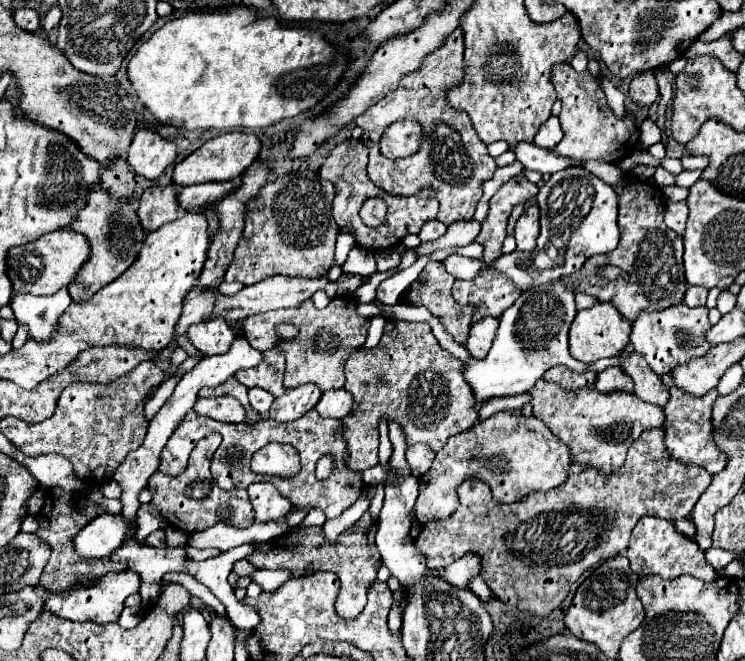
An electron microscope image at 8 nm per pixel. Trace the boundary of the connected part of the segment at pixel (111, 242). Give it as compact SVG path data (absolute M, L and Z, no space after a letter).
M98 186L98 190L90 194L90 202L78 212L78 220L70 228L76 232L82 232L92 244L92 252L86 266L82 266L82 274L78 274L78 280L74 280L68 286L68 292L74 302L88 302L102 286L106 286L108 282L118 278L122 272L126 272L134 262L146 236L132 204L126 198L118 198L118 200L110 198L102 190L102 186Z

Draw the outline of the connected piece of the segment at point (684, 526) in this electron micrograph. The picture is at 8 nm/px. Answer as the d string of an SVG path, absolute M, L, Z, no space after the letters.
M690 516L676 520L676 522L674 522L674 528L676 528L680 534L686 534L686 538L690 538L690 540L694 540L694 536L696 536L696 524L694 524L694 520L692 520Z

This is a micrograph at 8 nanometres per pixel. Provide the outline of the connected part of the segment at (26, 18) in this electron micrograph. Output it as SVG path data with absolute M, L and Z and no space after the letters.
M18 8L18 10L14 12L14 22L16 22L20 28L28 30L28 32L34 32L34 30L40 28L38 12L32 10L32 8Z

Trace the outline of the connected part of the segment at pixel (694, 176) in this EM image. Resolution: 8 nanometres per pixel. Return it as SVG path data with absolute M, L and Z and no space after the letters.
M682 170L676 176L676 184L678 186L684 186L684 188L690 188L698 178L700 178L700 170Z

